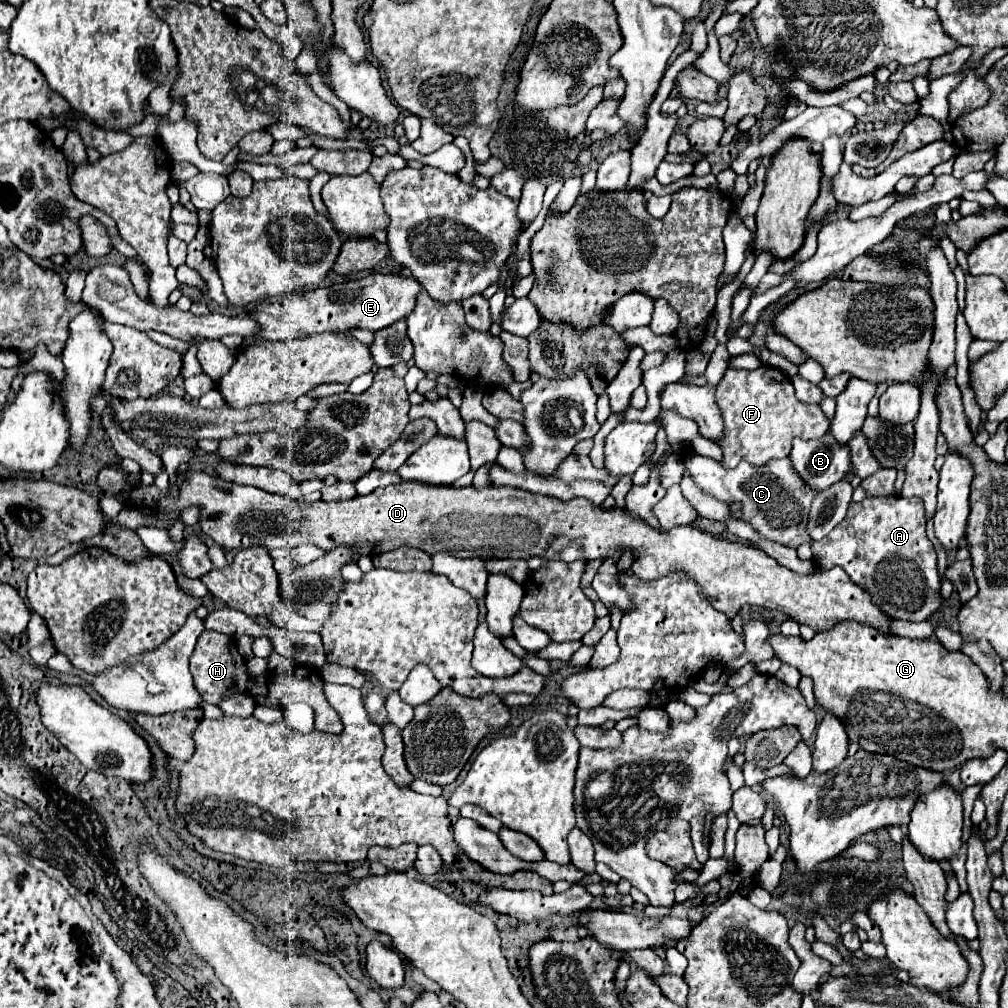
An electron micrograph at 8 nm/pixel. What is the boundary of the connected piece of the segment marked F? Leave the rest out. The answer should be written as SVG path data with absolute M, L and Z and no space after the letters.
M767 364L757 370L729 368L715 388L715 402L725 424L723 436L717 442L723 450L723 468L735 468L739 460L759 466L771 458L785 458L791 452L793 438L819 438L831 424L819 406L803 404L795 398L791 378L785 372Z

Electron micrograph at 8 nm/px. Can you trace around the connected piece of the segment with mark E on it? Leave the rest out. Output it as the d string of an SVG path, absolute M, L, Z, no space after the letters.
M367 274L365 278L359 280L349 280L343 284L333 284L327 288L317 288L313 292L307 294L295 294L295 296L287 296L283 302L275 302L275 304L261 304L255 308L253 316L255 320L259 320L259 326L263 328L263 336L265 340L297 340L297 338L307 338L311 334L317 332L349 332L355 328L363 328L369 332L377 332L381 328L387 328L389 324L395 324L399 320L405 320L405 316L415 308L415 300L421 292L421 284L411 276L411 274Z

